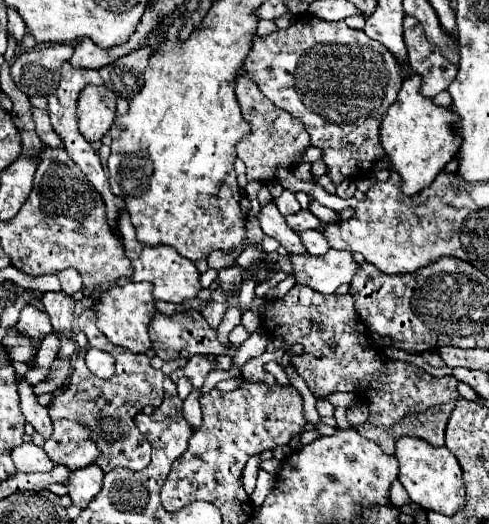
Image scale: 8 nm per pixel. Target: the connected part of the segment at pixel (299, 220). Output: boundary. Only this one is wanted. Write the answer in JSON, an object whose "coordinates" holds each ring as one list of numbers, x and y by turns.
{"coordinates":[[300,211,296,215,286,217,286,223,296,231,308,231,308,229,322,229,322,221,318,221,318,217,314,217,310,211]]}

